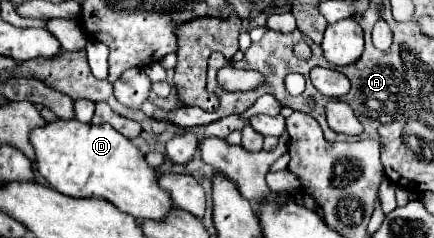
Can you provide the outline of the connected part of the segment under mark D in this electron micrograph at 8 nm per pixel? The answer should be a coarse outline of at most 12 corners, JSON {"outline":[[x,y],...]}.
{"outline":[[112,125],[30,133],[38,173],[138,221],[172,211],[160,171]]}

